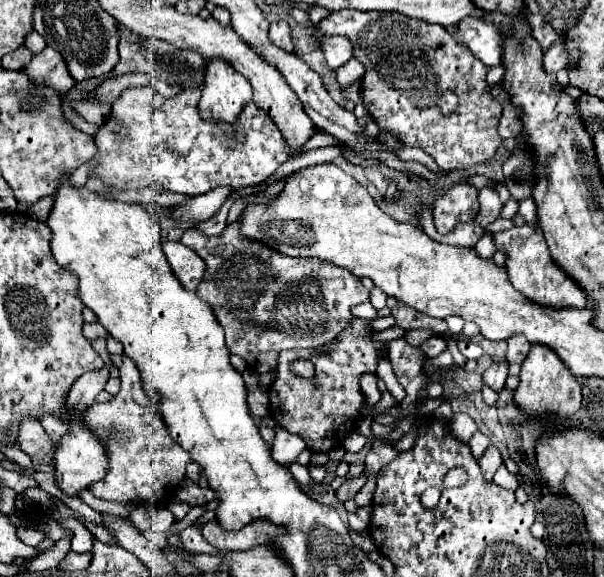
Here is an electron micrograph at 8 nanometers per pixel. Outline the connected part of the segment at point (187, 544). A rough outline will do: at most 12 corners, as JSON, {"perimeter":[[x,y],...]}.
{"perimeter":[[201,524],[181,532],[181,544],[191,554],[225,554],[201,536]]}

